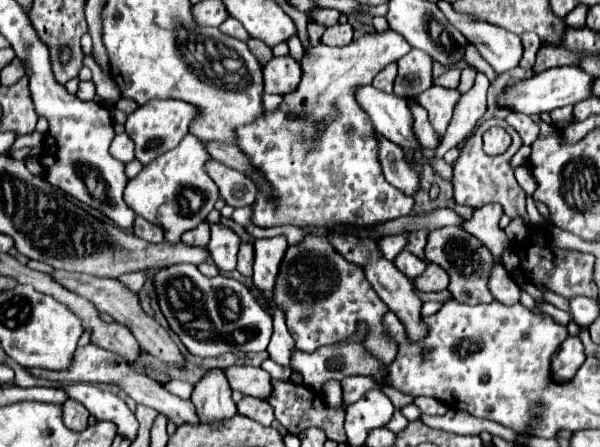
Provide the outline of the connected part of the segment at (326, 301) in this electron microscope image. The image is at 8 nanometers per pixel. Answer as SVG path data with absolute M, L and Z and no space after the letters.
M306 235L298 245L290 245L280 263L274 285L274 303L286 315L286 325L302 351L314 351L322 345L346 341L356 333L358 323L366 323L368 335L364 347L382 365L390 365L396 357L394 341L386 341L382 333L382 315L388 311L386 303L374 293L364 277L362 267L346 261L326 237Z

